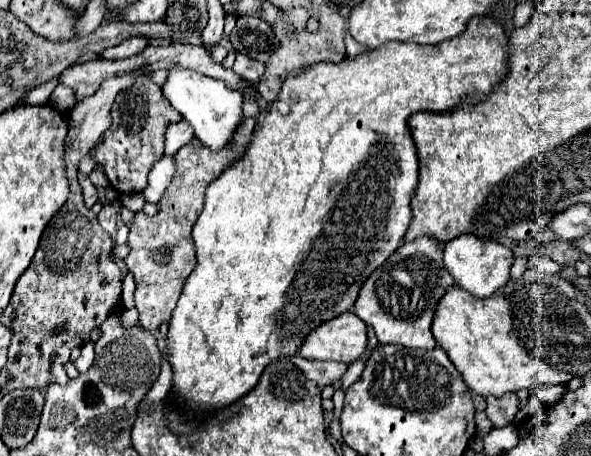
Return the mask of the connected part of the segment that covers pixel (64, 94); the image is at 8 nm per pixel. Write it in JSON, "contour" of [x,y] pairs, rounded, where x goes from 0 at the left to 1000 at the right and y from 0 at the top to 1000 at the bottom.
{"contour":[[[98,184],[85,211],[85,228],[102,237],[105,246],[115,246],[129,232],[129,219],[125,219],[125,202],[118,202],[118,193],[112,193],[108,184]]]}

